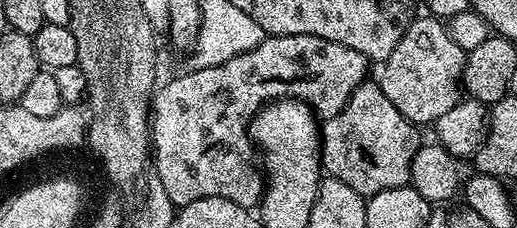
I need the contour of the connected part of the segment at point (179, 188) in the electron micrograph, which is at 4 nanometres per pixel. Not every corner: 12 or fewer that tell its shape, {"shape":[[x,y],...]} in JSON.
{"shape":[[267,35],[153,95],[151,142],[176,208],[263,201],[251,120],[302,99],[345,109],[369,60]]}

